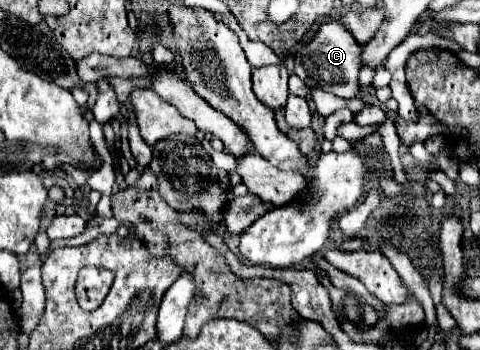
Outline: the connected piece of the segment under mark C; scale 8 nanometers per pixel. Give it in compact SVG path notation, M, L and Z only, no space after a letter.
M337 21L323 23L315 33L315 37L305 45L303 53L297 53L293 57L295 75L303 79L305 85L309 87L333 93L343 99L353 99L359 93L359 83L357 83L357 75L361 69L359 53L361 53L361 45L357 45L353 35L349 35L349 31L341 23Z

